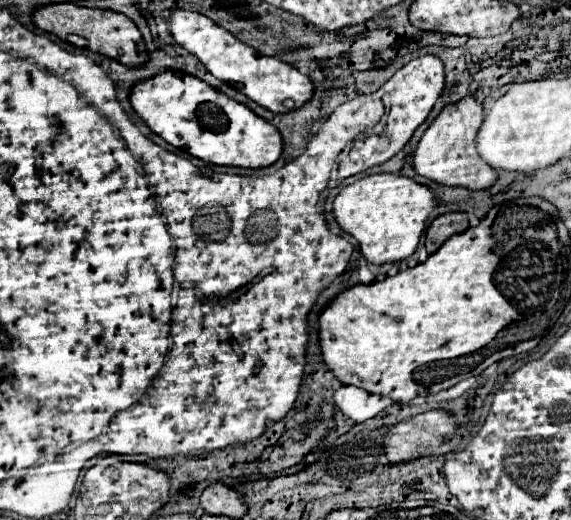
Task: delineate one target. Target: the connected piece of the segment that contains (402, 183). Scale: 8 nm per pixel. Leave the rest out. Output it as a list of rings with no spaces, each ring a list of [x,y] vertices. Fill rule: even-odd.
[[[369,174],[345,186],[333,202],[333,214],[339,226],[353,234],[367,262],[385,264],[409,258],[425,230],[425,220],[439,204],[439,198],[429,186],[417,184],[401,174]]]

